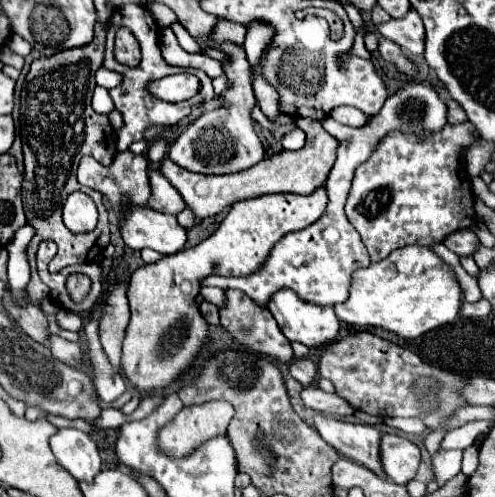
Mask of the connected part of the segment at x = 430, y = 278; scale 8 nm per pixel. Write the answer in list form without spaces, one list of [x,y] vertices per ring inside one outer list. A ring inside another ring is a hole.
[[[410,245],[404,249],[394,251],[394,255],[388,255],[386,259],[372,263],[370,267],[354,273],[354,285],[350,287],[350,297],[342,305],[334,305],[336,317],[350,325],[360,327],[382,327],[390,333],[396,333],[404,339],[416,339],[426,331],[432,331],[436,327],[442,327],[446,323],[452,323],[462,307],[462,287],[458,283],[456,273],[450,269],[448,263],[444,263],[430,247],[422,245]]]

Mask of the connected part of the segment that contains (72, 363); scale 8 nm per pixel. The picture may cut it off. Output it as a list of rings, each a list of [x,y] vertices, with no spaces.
[[[52,335],[50,339],[50,351],[54,357],[58,357],[62,363],[66,363],[68,367],[78,369],[82,365],[82,349],[80,343],[70,343],[66,339],[60,339],[56,335]]]

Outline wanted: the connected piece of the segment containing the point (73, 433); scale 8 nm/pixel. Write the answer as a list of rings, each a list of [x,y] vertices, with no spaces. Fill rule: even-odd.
[[[76,427],[58,429],[50,437],[50,447],[58,463],[78,481],[92,481],[100,471],[102,461],[96,443]]]

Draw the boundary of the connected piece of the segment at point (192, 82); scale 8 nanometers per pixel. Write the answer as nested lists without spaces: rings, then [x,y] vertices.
[[[178,73],[178,75],[170,75],[158,81],[152,81],[148,85],[150,95],[154,95],[160,101],[168,101],[168,103],[180,103],[180,101],[188,101],[190,97],[194,97],[198,93],[198,79],[190,73]]]

